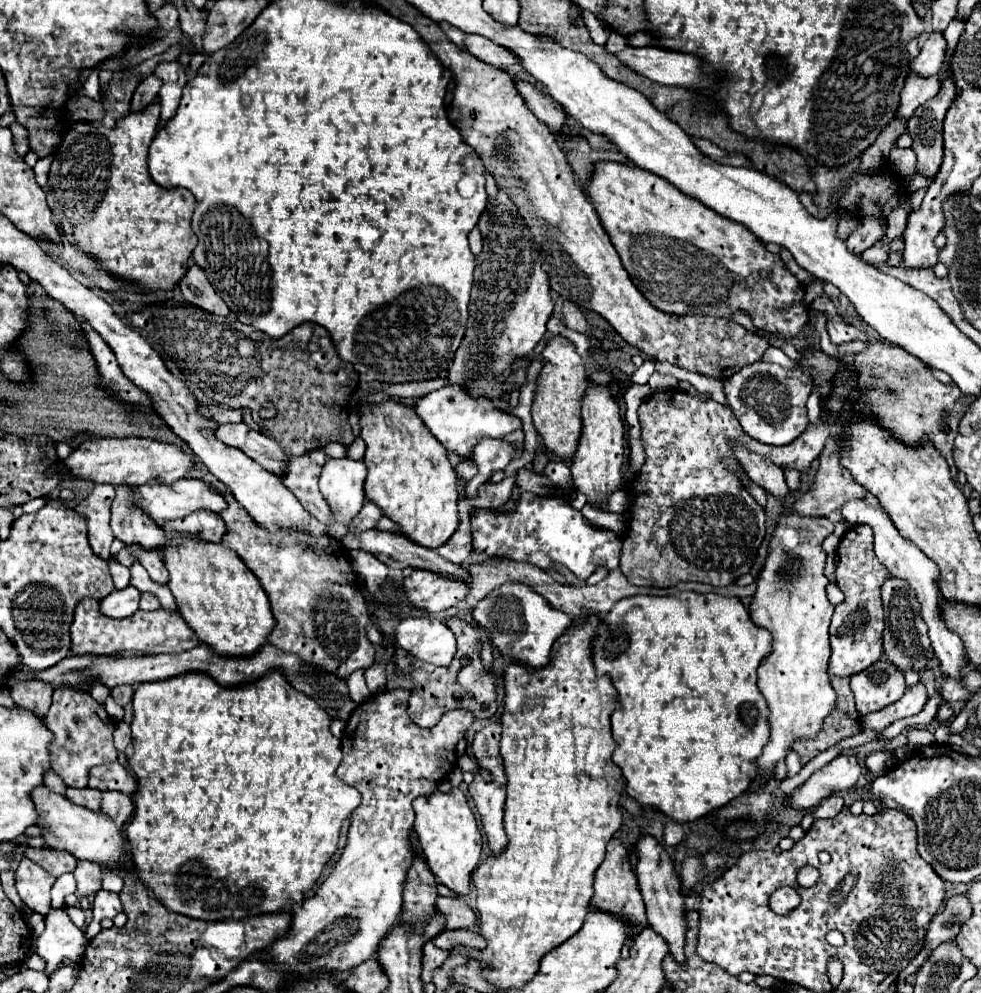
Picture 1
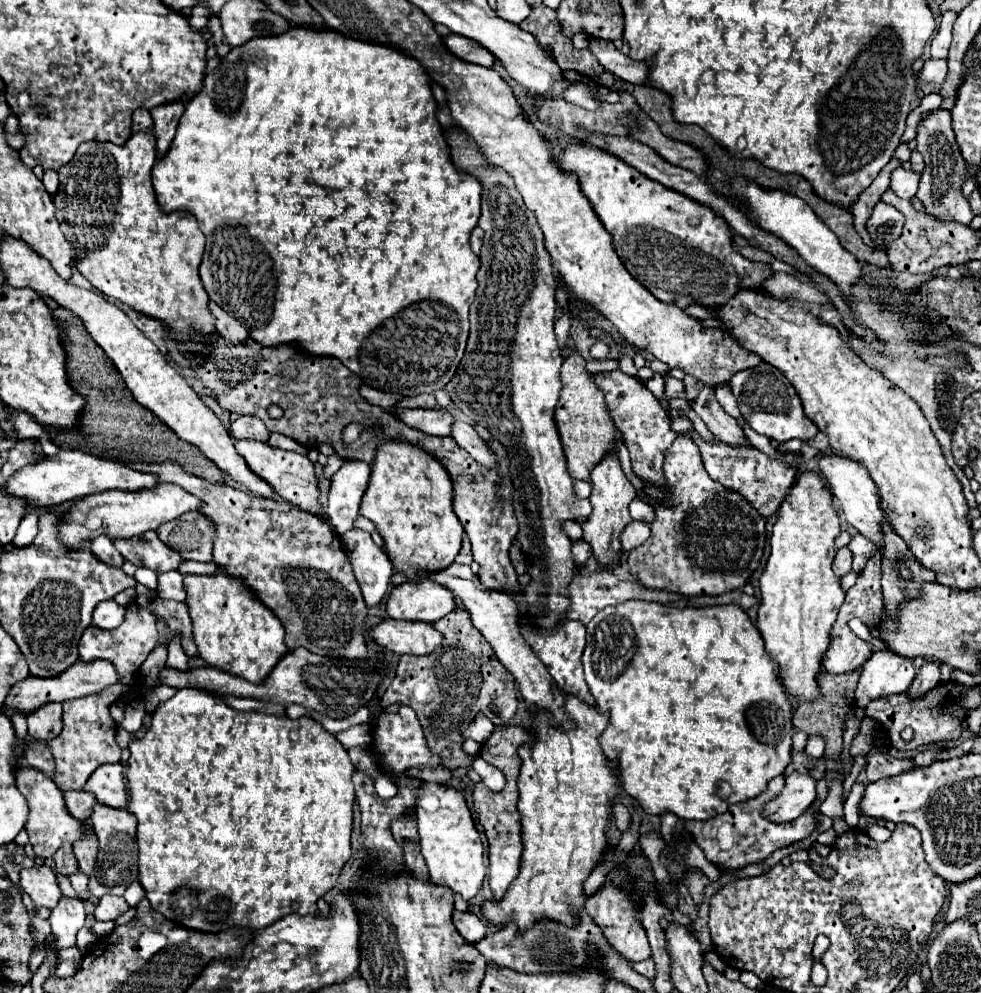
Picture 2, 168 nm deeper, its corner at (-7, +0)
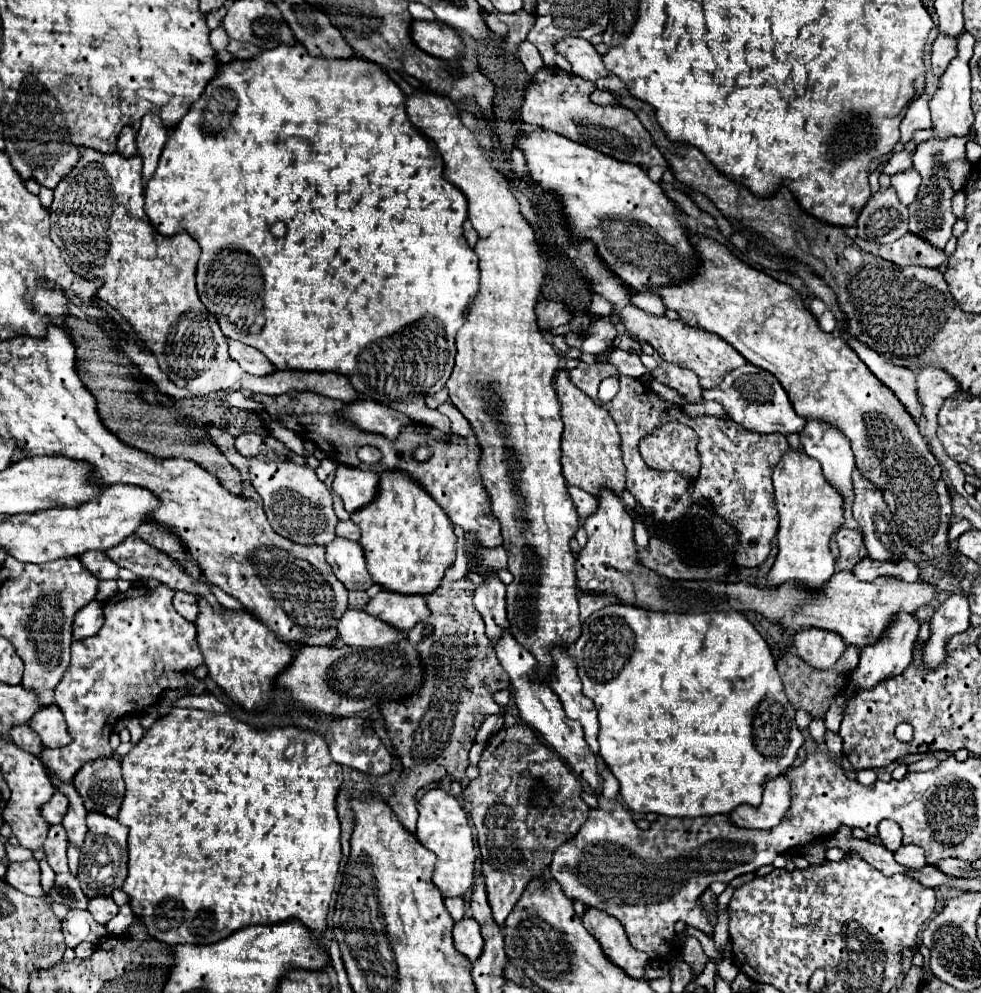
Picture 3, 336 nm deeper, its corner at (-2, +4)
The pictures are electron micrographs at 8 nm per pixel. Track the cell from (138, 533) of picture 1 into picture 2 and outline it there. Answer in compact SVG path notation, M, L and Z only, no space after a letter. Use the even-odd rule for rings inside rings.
M146 531L144 535L136 535L132 539L116 539L114 545L126 561L132 561L134 565L146 565L158 573L178 569L182 563L182 557L170 547L164 547L154 531Z

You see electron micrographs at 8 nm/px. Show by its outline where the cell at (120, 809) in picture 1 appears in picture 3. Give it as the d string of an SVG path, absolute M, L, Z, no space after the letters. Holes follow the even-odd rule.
M89 813L87 815L87 839L81 847L81 859L79 859L79 881L81 889L87 897L97 895L111 895L113 889L119 889L127 877L127 827L123 827L117 819ZM107 867L107 873L105 873ZM101 875L107 875L101 879Z

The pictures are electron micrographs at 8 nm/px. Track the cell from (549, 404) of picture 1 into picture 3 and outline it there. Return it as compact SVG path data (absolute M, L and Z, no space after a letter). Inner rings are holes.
M565 369L559 371L555 389L561 403L561 419L565 423L561 437L563 477L567 479L569 485L579 487L593 497L599 497L601 487L607 487L609 491L615 491L615 495L621 497L625 491L625 465L623 465L621 439L615 421L603 407L591 403L591 399L587 399L583 391L571 385Z

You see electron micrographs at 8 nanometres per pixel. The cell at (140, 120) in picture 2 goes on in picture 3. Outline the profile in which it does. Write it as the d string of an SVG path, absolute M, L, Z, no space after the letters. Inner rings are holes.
M123 127L119 139L117 139L117 153L123 153L125 157L135 155L135 129L133 127Z

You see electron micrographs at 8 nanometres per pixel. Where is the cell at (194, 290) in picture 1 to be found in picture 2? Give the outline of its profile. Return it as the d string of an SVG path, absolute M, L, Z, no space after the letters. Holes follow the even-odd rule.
M208 301L208 309L210 309L210 313L212 313L214 319L216 319L216 329L218 329L218 333L220 333L228 343L240 343L240 341L244 341L244 339L248 337L246 327L244 327L240 321L236 321L232 315L228 315L228 311L224 311L218 303Z

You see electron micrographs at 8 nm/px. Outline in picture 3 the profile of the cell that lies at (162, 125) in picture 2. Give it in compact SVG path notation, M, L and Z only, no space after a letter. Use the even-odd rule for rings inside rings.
M147 113L141 119L141 129L139 129L135 141L137 141L137 153L145 163L143 165L143 181L147 181L153 175L159 155L161 155L161 149L167 141L167 135L169 135L169 131L163 127L159 115Z

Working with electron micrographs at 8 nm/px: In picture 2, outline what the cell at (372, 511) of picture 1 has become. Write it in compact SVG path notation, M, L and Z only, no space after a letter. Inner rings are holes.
M352 529L344 537L344 549L350 557L354 575L360 583L364 601L368 607L376 607L386 595L390 577L394 573L392 561L382 549L378 549L364 529Z

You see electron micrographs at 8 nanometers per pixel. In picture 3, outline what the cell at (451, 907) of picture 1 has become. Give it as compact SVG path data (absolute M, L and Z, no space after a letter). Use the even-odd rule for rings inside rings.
M465 917L463 921L455 923L453 939L455 949L471 961L479 959L479 955L483 953L483 937L479 933L479 923L475 923L473 917Z

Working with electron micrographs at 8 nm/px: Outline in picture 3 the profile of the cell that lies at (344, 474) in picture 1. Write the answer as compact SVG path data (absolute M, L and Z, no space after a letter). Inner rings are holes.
M339 465L333 481L333 491L341 495L347 513L355 513L369 505L379 491L379 475L373 471L361 471L355 467Z

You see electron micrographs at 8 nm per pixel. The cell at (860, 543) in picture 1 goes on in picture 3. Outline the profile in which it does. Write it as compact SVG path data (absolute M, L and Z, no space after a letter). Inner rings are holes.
M801 629L793 635L793 649L795 653L817 669L827 669L835 665L843 649L847 647L845 641L831 631L825 629Z

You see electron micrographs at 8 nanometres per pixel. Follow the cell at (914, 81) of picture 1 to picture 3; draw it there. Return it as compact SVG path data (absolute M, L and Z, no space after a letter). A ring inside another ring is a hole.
M939 35L933 43L933 55L931 55L931 69L939 77L947 69L947 63L955 59L955 37Z

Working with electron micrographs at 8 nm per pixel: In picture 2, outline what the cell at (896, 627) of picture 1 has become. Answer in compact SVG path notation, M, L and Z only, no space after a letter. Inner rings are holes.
M884 525L884 541L886 541L886 547L882 549L882 593L884 593L886 611L896 621L900 605L906 599L916 599L924 585L936 581L936 575L930 569L920 565L920 561L908 551L908 545L888 525Z

